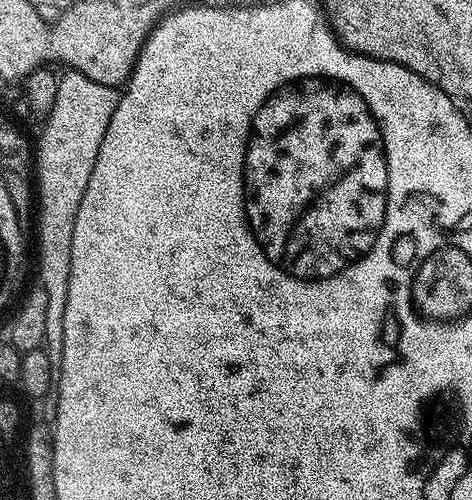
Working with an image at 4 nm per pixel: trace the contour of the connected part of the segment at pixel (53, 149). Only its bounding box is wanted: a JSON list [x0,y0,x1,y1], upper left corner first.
[34,70,120,374]

